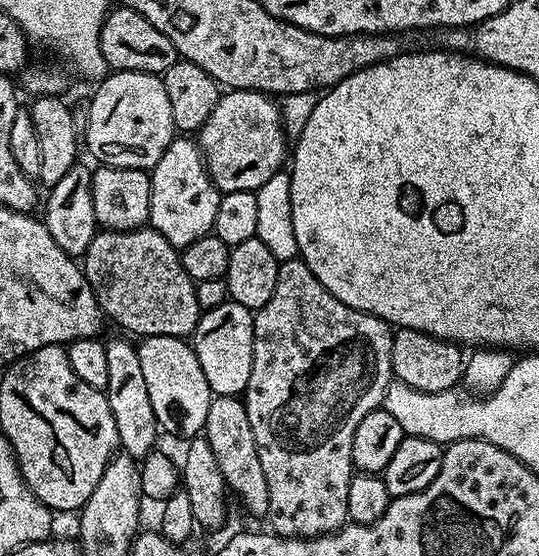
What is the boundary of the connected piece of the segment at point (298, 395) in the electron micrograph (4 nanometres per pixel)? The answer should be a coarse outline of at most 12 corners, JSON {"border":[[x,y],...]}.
{"border":[[281,262],[242,396],[287,539],[349,522],[393,328]]}

